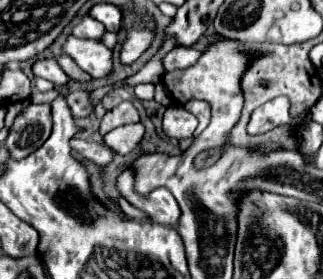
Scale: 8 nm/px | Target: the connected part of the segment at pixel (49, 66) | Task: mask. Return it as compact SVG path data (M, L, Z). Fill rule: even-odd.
M50 57L50 59L42 59L42 61L36 61L36 63L34 63L34 75L52 81L52 83L58 85L58 87L64 87L64 85L68 85L68 83L72 81L72 79L60 69L58 61L52 59L52 57Z

